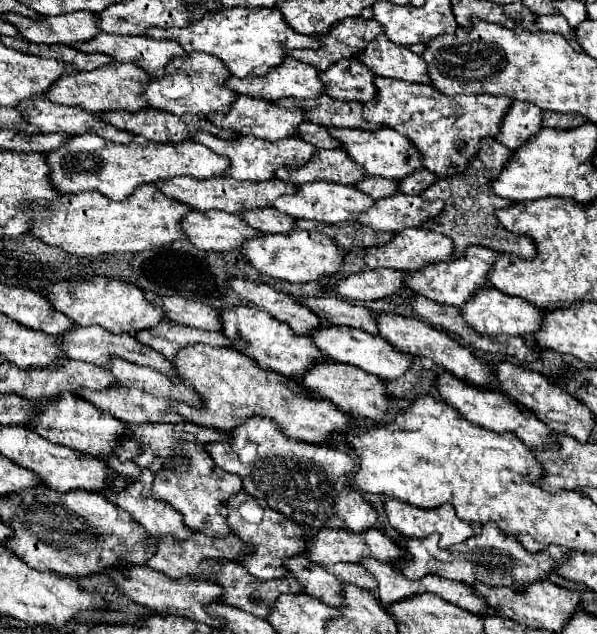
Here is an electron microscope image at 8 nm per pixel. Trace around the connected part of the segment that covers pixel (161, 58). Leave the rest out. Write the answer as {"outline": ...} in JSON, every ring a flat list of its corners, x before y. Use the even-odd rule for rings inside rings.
{"outline":[[100,32,96,38,84,44,76,44,76,50,82,52,102,52,112,56,116,62,130,62,154,78,164,74,164,66,172,58,186,58,188,54,180,46,180,42,172,40,154,40,148,36,118,36]]}

